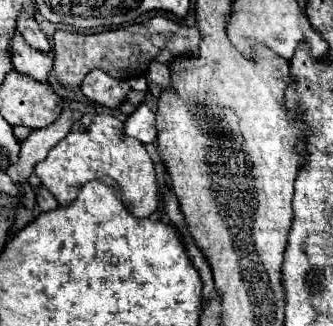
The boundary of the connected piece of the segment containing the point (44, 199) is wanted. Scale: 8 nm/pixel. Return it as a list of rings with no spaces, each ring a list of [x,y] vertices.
[[[40,186],[40,188],[38,188],[36,202],[38,202],[38,206],[40,206],[40,210],[42,210],[42,212],[50,212],[50,210],[58,208],[58,202],[54,200],[54,196],[52,196],[44,186]]]

